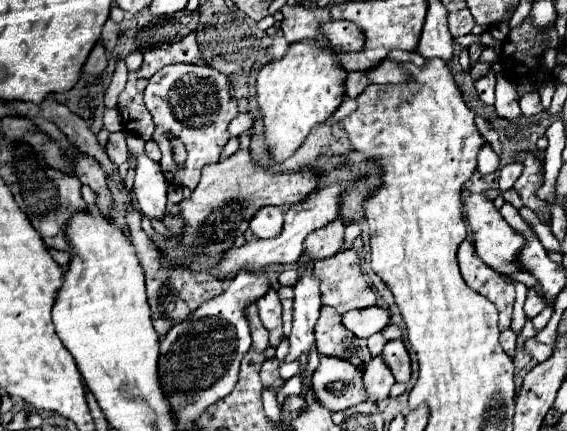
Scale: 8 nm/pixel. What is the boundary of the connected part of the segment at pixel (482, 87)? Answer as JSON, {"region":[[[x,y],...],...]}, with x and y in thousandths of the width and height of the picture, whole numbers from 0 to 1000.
{"region":[[[878,144],[868,148],[864,172],[861,172],[857,181],[840,186],[840,213],[843,213],[843,227],[847,227],[854,241],[861,241],[861,246],[871,241],[871,190],[875,190],[871,181],[875,181],[875,167],[878,167]]]}

